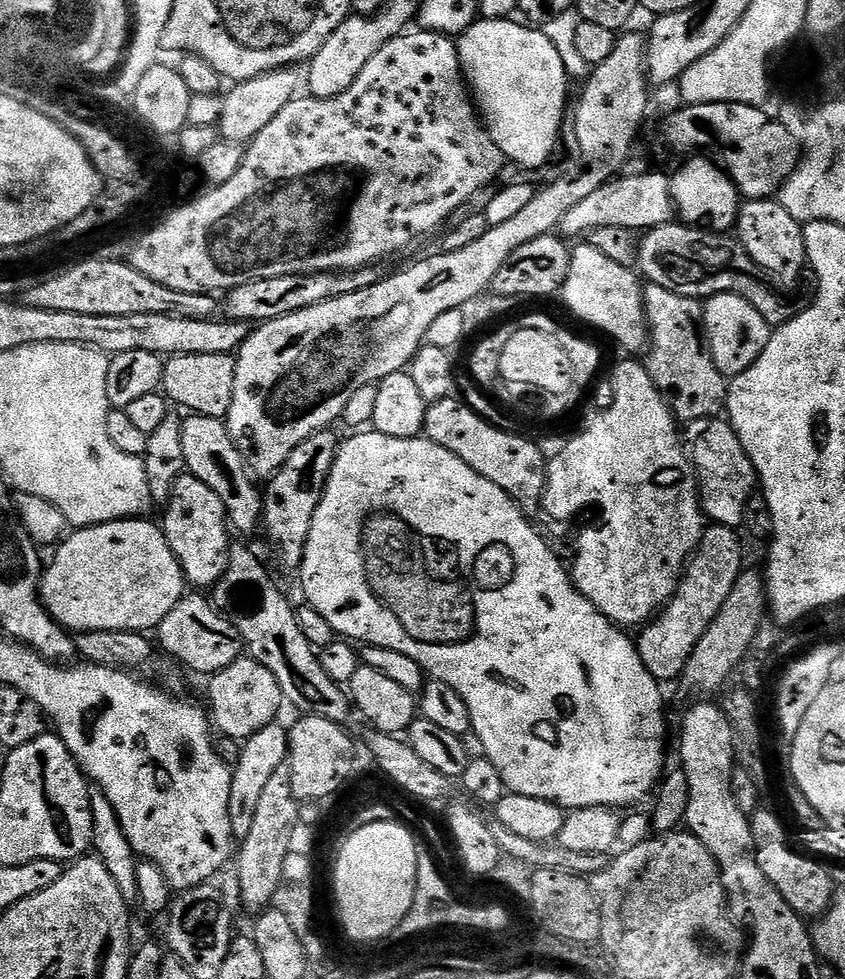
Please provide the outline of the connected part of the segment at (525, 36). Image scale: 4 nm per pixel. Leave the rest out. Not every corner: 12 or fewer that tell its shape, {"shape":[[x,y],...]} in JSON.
{"shape":[[477,19],[458,40],[505,161],[540,168],[568,104],[548,36]]}

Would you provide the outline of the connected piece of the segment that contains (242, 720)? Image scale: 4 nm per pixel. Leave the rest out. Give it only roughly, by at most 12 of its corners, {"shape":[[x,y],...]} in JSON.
{"shape":[[241,658],[208,684],[210,720],[232,740],[277,723],[278,678]]}

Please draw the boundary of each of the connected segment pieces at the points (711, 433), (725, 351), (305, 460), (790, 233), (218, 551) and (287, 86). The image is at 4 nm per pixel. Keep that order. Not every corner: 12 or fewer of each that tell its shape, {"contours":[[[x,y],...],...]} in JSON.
{"contours":[[[724,418],[693,420],[686,444],[701,512],[739,529],[758,477]],[[729,292],[707,297],[704,339],[726,378],[766,350],[773,329]],[[335,431],[315,432],[263,489],[262,532],[299,569],[336,461]],[[779,199],[744,200],[735,239],[788,290],[805,271],[804,225]],[[176,479],[164,537],[196,590],[228,565],[230,525],[206,482]],[[276,68],[233,83],[218,132],[244,144],[297,99],[302,72]]]}

